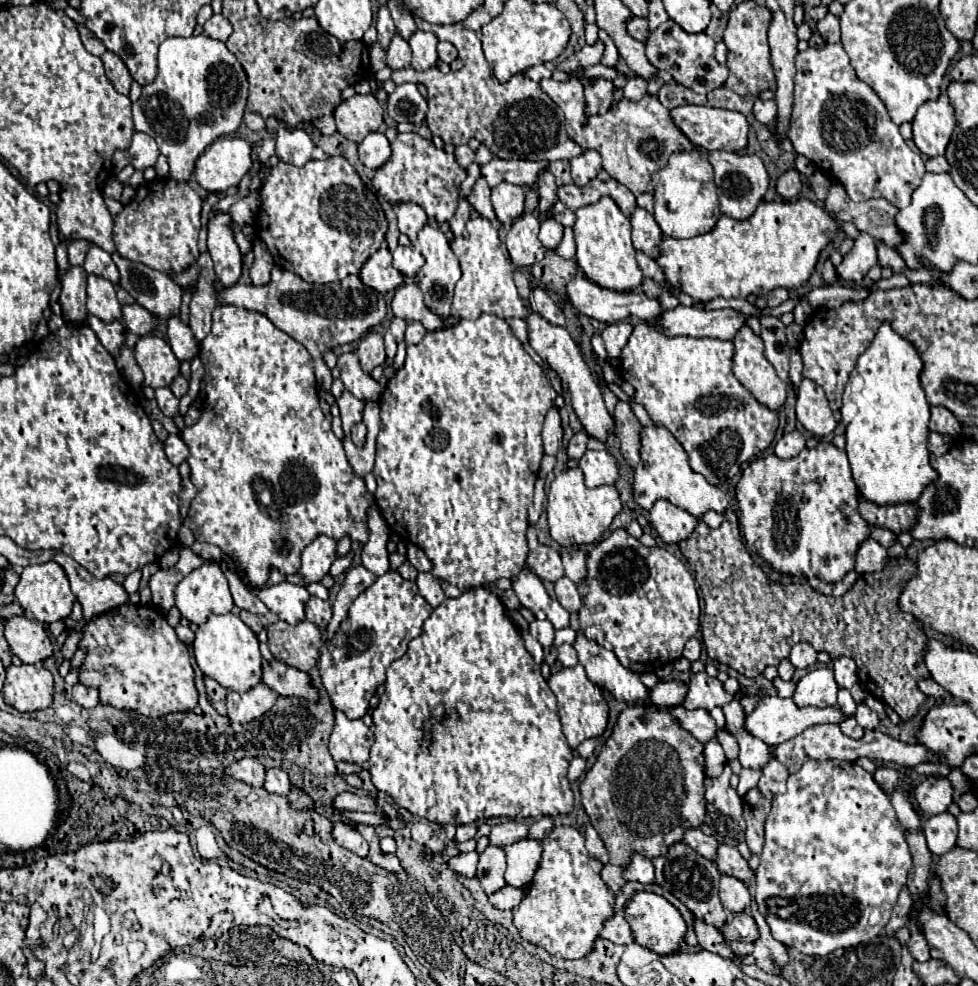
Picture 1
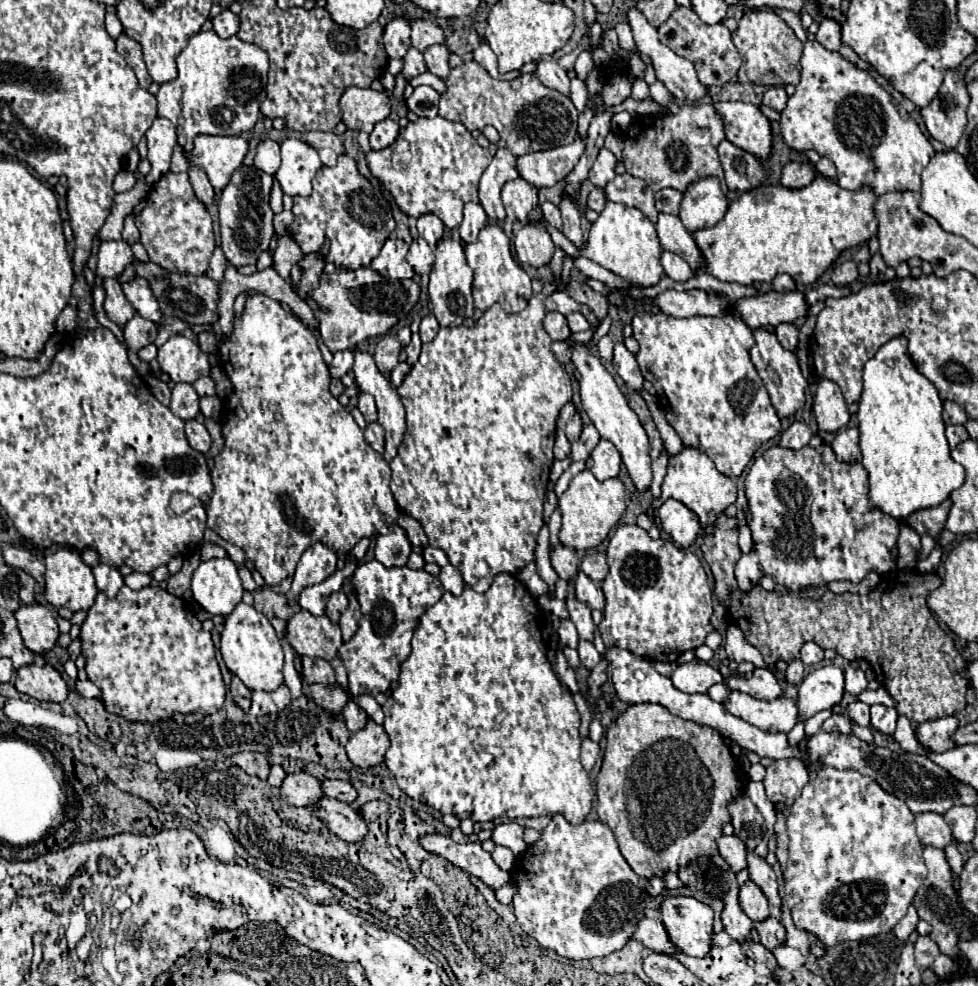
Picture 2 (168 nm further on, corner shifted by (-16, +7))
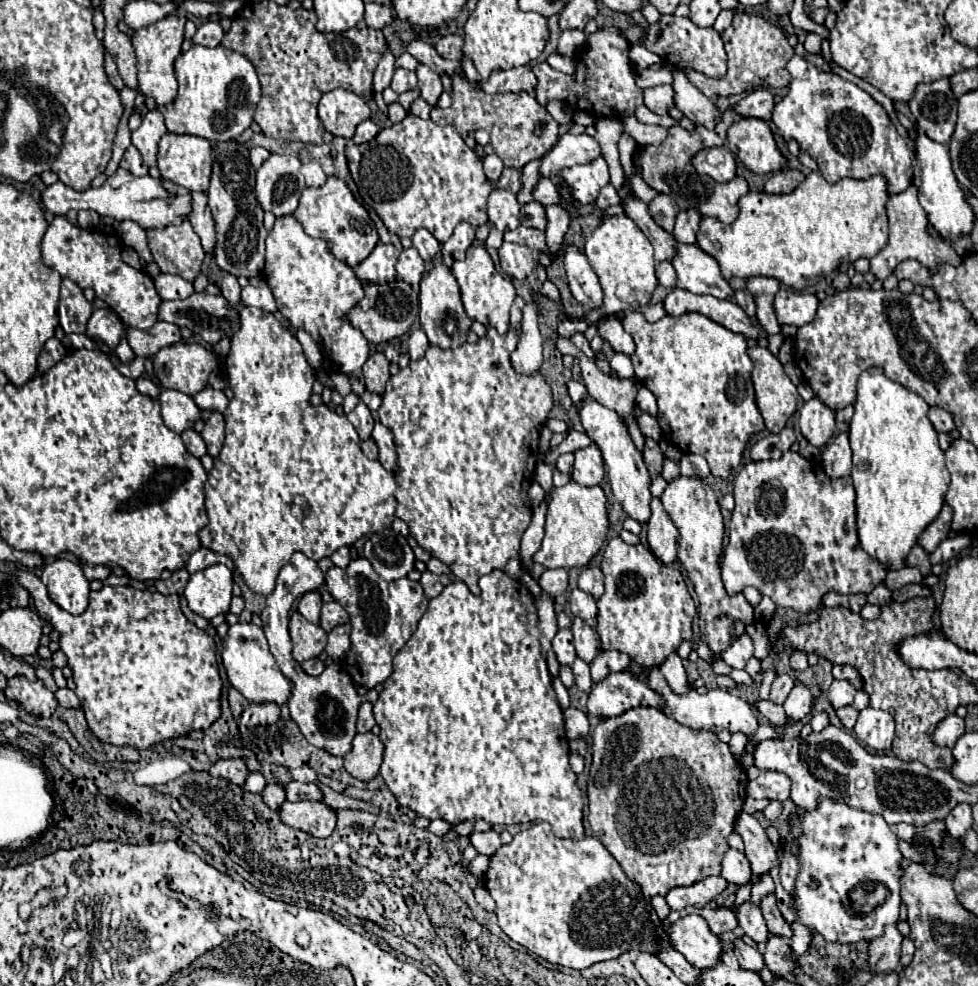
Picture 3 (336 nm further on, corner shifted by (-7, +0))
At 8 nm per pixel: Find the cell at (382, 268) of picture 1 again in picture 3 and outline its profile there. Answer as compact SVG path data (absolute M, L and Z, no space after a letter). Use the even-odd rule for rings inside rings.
M379 243L375 251L359 263L355 269L357 277L363 283L393 283L395 281L395 259L399 257L399 251L393 245Z

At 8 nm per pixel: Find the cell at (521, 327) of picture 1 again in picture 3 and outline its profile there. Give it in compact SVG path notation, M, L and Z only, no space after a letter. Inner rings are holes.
M559 337L555 341L557 349L563 353L563 355L573 355L579 359L579 365L581 365L581 377L585 381L585 387L589 391L589 395L599 401L601 405L617 411L627 429L629 429L629 435L635 443L635 447L641 451L643 449L643 433L639 431L639 425L633 417L633 405L635 405L635 395L637 395L637 389L639 389L639 383L635 379L613 379L609 375L605 375L597 365L595 361L591 361L581 349L577 349L569 339L565 337Z

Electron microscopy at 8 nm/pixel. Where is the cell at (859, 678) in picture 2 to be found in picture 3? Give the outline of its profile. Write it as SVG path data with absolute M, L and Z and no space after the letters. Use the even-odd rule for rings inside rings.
M833 681L831 689L829 689L829 701L835 709L839 709L845 705L851 705L855 693L857 693L857 689L849 681Z

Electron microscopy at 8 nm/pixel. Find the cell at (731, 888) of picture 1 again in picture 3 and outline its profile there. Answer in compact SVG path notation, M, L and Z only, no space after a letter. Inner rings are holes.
M745 901L743 905L739 905L735 909L735 915L737 915L739 927L743 929L743 933L747 937L751 937L753 941L757 941L759 945L763 945L767 941L769 931L767 931L765 919L761 915L761 909L753 901Z

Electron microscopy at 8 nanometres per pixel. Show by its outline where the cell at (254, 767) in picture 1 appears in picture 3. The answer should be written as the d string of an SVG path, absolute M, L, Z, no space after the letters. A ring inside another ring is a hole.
M221 759L221 761L217 761L217 763L209 769L209 773L215 775L215 777L229 779L231 783L243 787L243 785L245 785L245 779L247 779L247 775L249 775L249 769L247 769L247 765L245 765L243 759L227 759L227 761Z

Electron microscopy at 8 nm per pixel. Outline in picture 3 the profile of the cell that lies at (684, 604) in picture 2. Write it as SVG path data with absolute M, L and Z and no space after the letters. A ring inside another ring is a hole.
M621 537L609 539L601 571L605 575L605 593L597 599L597 635L601 649L627 653L643 667L661 665L683 641L693 641L695 601L679 569L663 565L657 557L639 545L627 545Z

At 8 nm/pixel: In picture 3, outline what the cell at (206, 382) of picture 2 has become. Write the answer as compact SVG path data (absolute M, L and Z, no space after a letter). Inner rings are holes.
M205 387L203 391L199 391L199 393L195 393L193 395L193 401L197 403L197 407L199 409L207 409L207 411L219 411L219 413L223 413L225 409L227 409L227 403L229 403L229 399L225 397L225 393L223 391L217 391L217 389L213 389L213 387Z

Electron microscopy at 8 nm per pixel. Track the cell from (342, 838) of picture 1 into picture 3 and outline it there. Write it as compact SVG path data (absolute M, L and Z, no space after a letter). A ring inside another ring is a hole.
M285 801L279 809L279 815L287 825L319 839L329 837L337 827L335 811L321 801Z

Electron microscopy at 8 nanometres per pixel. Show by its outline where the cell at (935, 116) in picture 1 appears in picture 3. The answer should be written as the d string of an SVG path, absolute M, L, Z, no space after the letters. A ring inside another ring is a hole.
M941 77L929 85L919 85L915 97L909 101L911 115L929 139L947 145L955 131L957 97L951 91L949 79Z

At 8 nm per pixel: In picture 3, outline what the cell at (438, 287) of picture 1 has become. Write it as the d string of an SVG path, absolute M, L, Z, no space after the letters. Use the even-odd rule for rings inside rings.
M437 263L429 275L425 275L420 282L419 292L419 321L420 326L431 345L439 347L459 347L467 339L467 331L471 327L471 319L465 315L463 303L461 303L461 293L457 279L453 277L451 269L443 263Z

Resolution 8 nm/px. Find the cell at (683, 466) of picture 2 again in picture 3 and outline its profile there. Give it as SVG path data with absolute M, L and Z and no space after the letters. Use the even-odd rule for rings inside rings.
M683 477L669 481L661 503L673 523L677 525L681 533L681 545L677 559L687 569L689 579L695 585L695 593L699 597L699 627L701 627L701 641L705 641L715 653L723 653L735 639L729 635L733 621L751 623L755 619L753 607L745 601L745 597L739 593L735 597L729 597L725 593L723 581L721 581L721 569L719 569L719 555L721 555L721 541L723 541L723 517L717 503L717 497L713 489L703 483L699 477ZM725 613L725 619L719 619L719 615Z

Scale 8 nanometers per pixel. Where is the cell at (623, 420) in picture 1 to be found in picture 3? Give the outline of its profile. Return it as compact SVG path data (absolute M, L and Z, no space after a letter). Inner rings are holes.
M645 437L643 459L645 459L645 465L647 465L649 473L651 473L651 477L655 477L655 475L661 473L661 467L663 467L663 451L661 451L661 447L651 437Z

